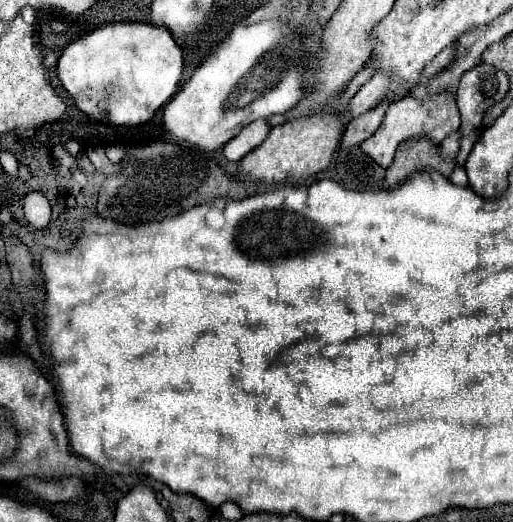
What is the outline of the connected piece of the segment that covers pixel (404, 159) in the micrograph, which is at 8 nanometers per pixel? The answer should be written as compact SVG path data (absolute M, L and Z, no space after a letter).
M426 136L406 140L398 146L394 162L386 170L382 188L384 190L394 188L402 184L406 178L410 178L414 172L422 172L422 170L438 170L446 178L454 170L454 164L438 154L438 144L434 144Z

